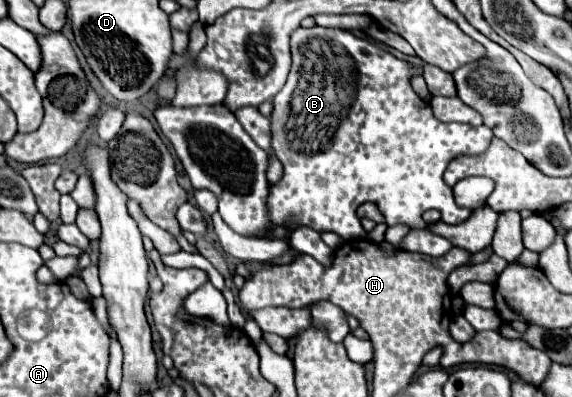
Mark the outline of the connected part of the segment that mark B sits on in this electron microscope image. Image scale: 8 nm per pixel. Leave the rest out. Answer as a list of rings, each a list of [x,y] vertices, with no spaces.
[[[311,27],[311,29],[295,29],[293,35],[291,35],[291,55],[293,55],[293,65],[291,65],[291,71],[289,71],[289,77],[287,77],[287,83],[285,87],[273,97],[273,113],[271,113],[271,147],[277,155],[277,159],[283,163],[283,177],[273,183],[269,187],[269,199],[267,199],[267,209],[269,209],[269,215],[271,215],[271,221],[273,221],[273,227],[285,227],[287,229],[287,235],[285,235],[285,241],[289,241],[291,233],[295,231],[295,227],[311,227],[319,233],[325,233],[325,231],[333,231],[337,233],[339,237],[343,239],[365,239],[365,231],[359,223],[359,219],[355,219],[355,211],[359,205],[371,201],[379,207],[379,211],[383,213],[387,225],[395,225],[395,223],[405,223],[409,227],[421,227],[421,215],[423,211],[427,209],[437,209],[441,215],[443,215],[443,221],[447,225],[457,225],[457,223],[463,223],[471,211],[467,209],[461,209],[457,207],[455,199],[453,199],[453,189],[443,181],[443,173],[449,165],[449,161],[457,155],[477,155],[477,153],[483,153],[485,147],[489,145],[493,133],[489,131],[489,127],[485,125],[479,125],[479,127],[473,127],[473,125],[463,125],[463,123],[441,123],[439,119],[435,119],[433,111],[431,111],[431,105],[427,101],[423,101],[411,87],[411,75],[413,73],[421,73],[421,67],[417,65],[411,65],[407,61],[401,61],[397,59],[395,55],[391,55],[389,51],[377,47],[375,43],[367,41],[367,39],[361,39],[353,33],[347,33],[347,31],[341,31],[341,29],[325,29],[325,27]]]

